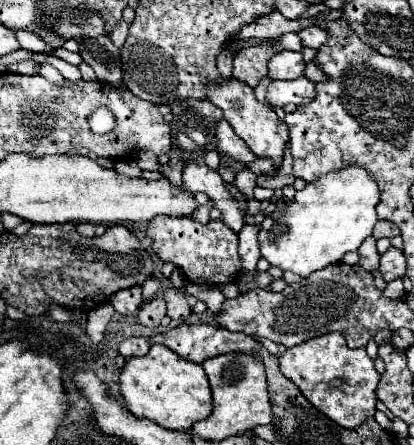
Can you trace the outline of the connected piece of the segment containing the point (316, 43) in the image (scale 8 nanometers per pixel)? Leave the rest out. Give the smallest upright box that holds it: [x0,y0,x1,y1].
[296,26,328,48]

